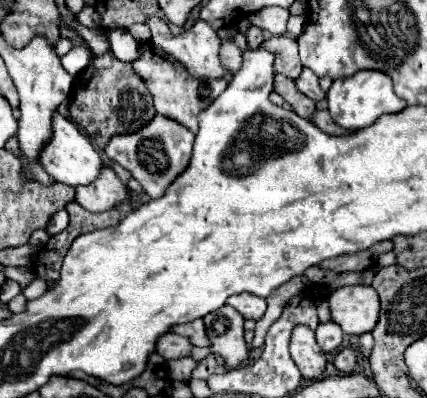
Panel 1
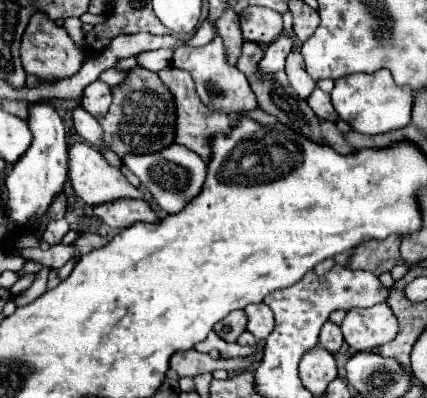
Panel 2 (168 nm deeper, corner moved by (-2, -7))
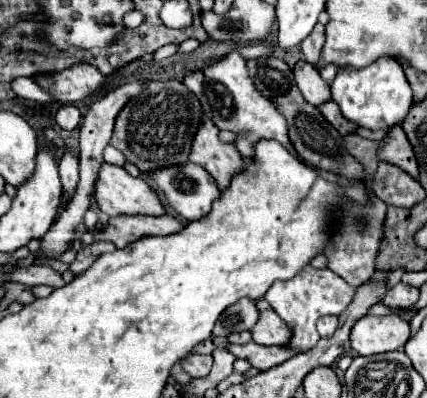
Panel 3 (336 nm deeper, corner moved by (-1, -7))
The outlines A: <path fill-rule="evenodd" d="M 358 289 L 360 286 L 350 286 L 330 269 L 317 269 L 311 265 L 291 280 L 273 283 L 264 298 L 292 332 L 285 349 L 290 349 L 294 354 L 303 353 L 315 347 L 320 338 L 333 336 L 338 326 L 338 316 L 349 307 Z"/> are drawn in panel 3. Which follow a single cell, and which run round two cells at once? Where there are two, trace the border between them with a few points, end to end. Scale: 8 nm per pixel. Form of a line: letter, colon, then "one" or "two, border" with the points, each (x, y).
A: two, border (337, 316), (322, 316), (316, 322), (315, 328), (320, 337)

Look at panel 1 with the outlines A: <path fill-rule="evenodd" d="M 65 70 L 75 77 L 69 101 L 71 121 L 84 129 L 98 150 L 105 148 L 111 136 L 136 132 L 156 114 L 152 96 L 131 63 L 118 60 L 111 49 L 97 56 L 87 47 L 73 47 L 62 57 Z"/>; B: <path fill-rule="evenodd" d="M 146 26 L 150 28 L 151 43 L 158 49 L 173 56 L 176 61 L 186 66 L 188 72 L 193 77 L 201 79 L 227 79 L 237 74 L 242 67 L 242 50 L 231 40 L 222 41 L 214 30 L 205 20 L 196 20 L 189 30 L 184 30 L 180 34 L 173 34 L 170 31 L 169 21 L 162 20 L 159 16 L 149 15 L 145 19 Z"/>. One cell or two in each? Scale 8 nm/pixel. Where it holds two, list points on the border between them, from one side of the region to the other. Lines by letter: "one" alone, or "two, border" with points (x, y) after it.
A: two, border (89, 49), (87, 64), (75, 77)
B: two, border (223, 41), (218, 53), (218, 59), (230, 75)

